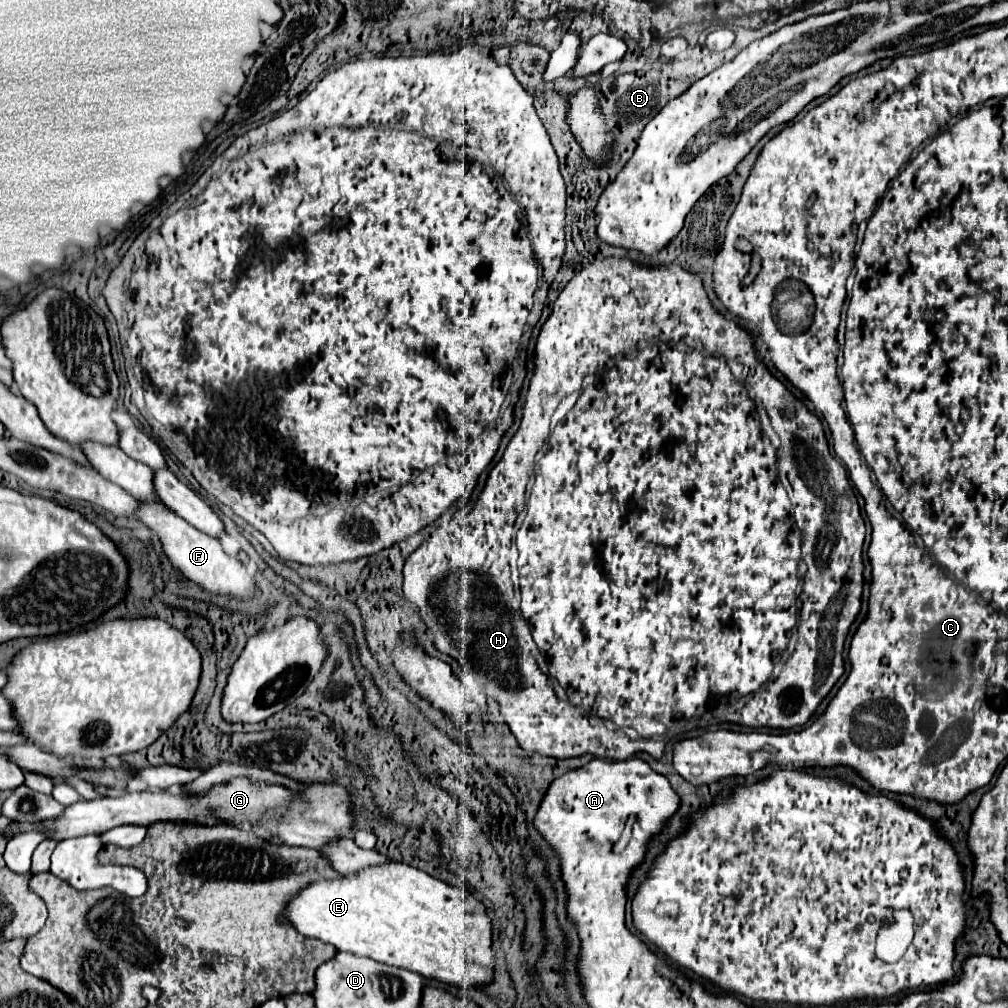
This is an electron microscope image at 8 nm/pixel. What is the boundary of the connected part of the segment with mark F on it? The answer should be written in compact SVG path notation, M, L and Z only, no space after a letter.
M138 502L138 508L134 510L134 518L138 518L142 524L146 524L150 530L154 530L160 536L166 556L190 580L202 584L206 590L216 592L216 594L226 594L226 596L234 596L234 598L252 596L254 578L248 572L248 568L238 558L226 556L216 538L206 536L204 532L192 528L186 520L182 520L178 514L174 514L162 502Z

